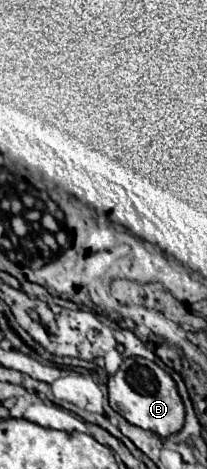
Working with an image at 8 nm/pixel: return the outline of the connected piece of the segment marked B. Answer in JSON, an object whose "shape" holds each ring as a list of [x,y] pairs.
{"shape":[[[126,357],[120,369],[108,377],[108,401],[126,421],[146,431],[154,431],[160,437],[168,437],[184,425],[184,405],[174,379],[162,367],[142,357]]]}

